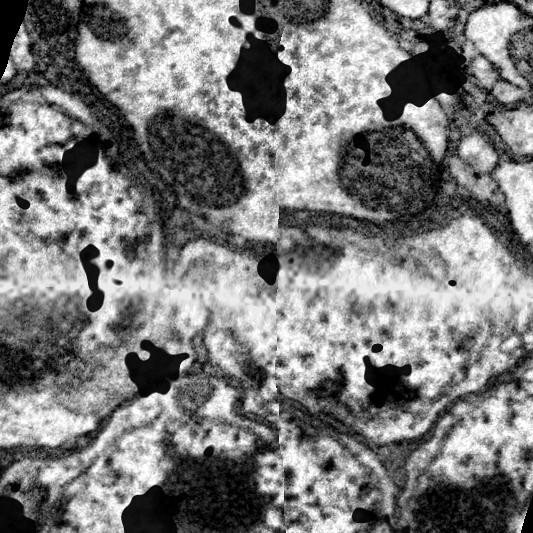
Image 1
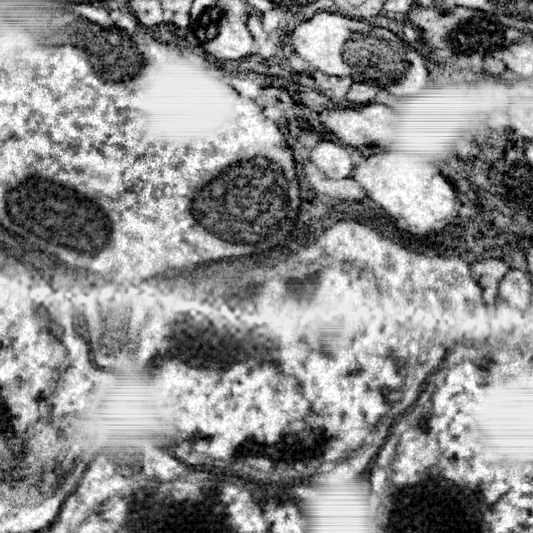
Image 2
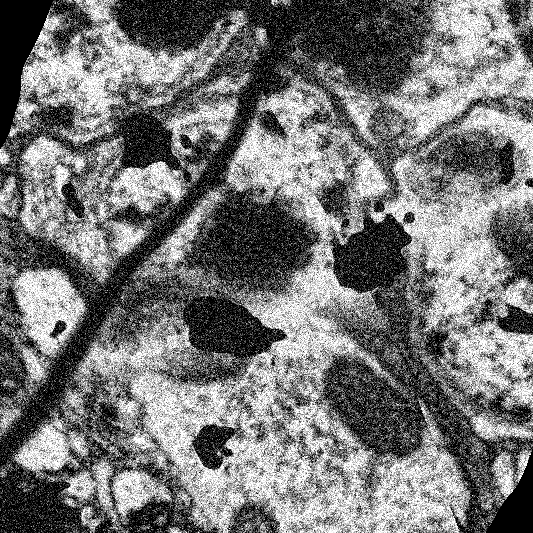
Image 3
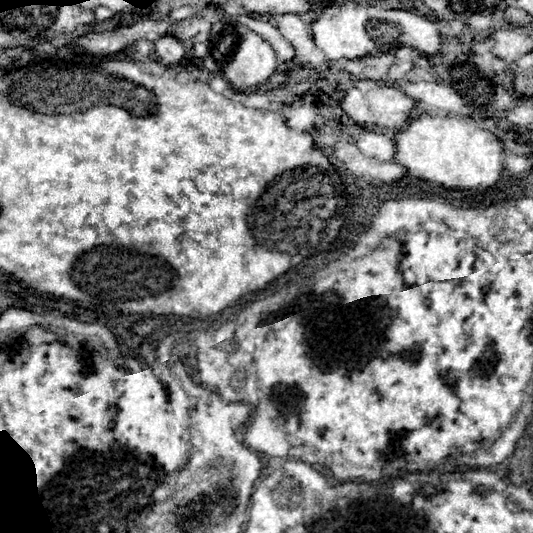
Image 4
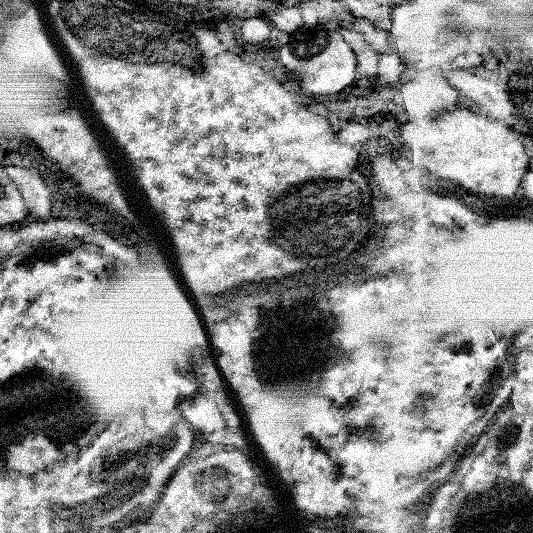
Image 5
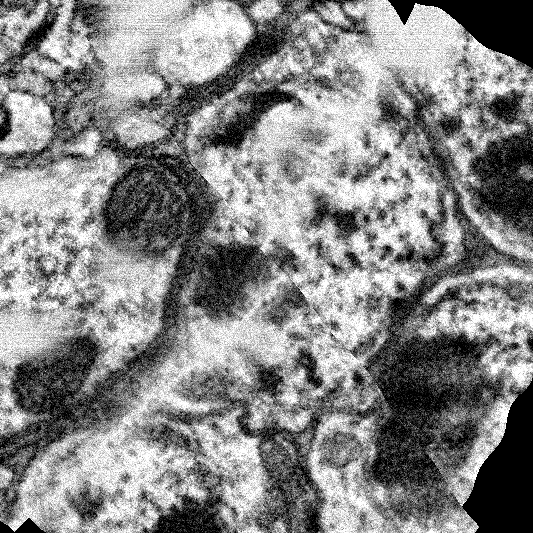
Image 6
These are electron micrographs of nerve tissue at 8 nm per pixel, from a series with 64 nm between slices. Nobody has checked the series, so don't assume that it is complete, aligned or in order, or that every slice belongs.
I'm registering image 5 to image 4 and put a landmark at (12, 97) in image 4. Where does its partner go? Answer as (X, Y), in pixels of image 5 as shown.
(84, 30)

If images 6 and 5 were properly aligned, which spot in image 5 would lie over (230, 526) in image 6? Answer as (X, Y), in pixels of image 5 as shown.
(86, 436)

